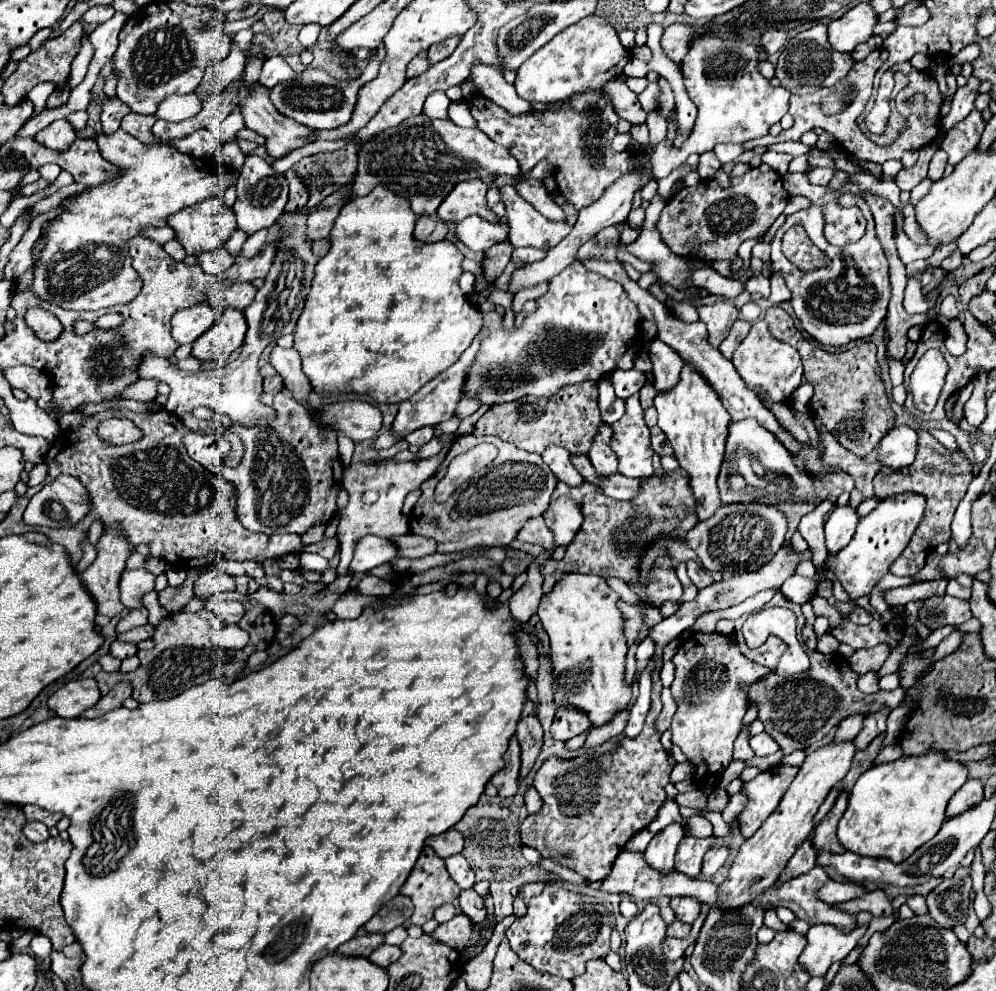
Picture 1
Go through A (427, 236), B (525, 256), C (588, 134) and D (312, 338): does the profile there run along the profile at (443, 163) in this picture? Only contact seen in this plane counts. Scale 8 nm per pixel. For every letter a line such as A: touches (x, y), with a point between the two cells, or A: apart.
A: touches (425, 216)
B: apart
C: touches (502, 146)
D: touches (393, 193)

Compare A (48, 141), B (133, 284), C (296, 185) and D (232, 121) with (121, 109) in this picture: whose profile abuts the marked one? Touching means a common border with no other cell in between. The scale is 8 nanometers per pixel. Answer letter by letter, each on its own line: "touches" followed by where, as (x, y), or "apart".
A: apart
B: touches (109, 134)
C: apart
D: apart

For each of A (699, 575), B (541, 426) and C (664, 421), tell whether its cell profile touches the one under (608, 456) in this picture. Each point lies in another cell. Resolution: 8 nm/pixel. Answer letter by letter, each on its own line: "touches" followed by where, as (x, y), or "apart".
A: apart
B: touches (593, 437)
C: apart

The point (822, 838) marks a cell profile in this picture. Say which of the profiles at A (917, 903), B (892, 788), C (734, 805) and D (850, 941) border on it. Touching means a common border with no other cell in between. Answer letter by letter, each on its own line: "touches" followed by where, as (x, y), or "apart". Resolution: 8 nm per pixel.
A: apart
B: touches (838, 823)
C: apart
D: apart

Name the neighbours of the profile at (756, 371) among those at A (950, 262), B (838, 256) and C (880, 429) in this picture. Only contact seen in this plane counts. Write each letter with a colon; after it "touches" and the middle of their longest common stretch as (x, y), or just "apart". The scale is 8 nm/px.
A: apart
B: apart
C: touches (786, 343)

